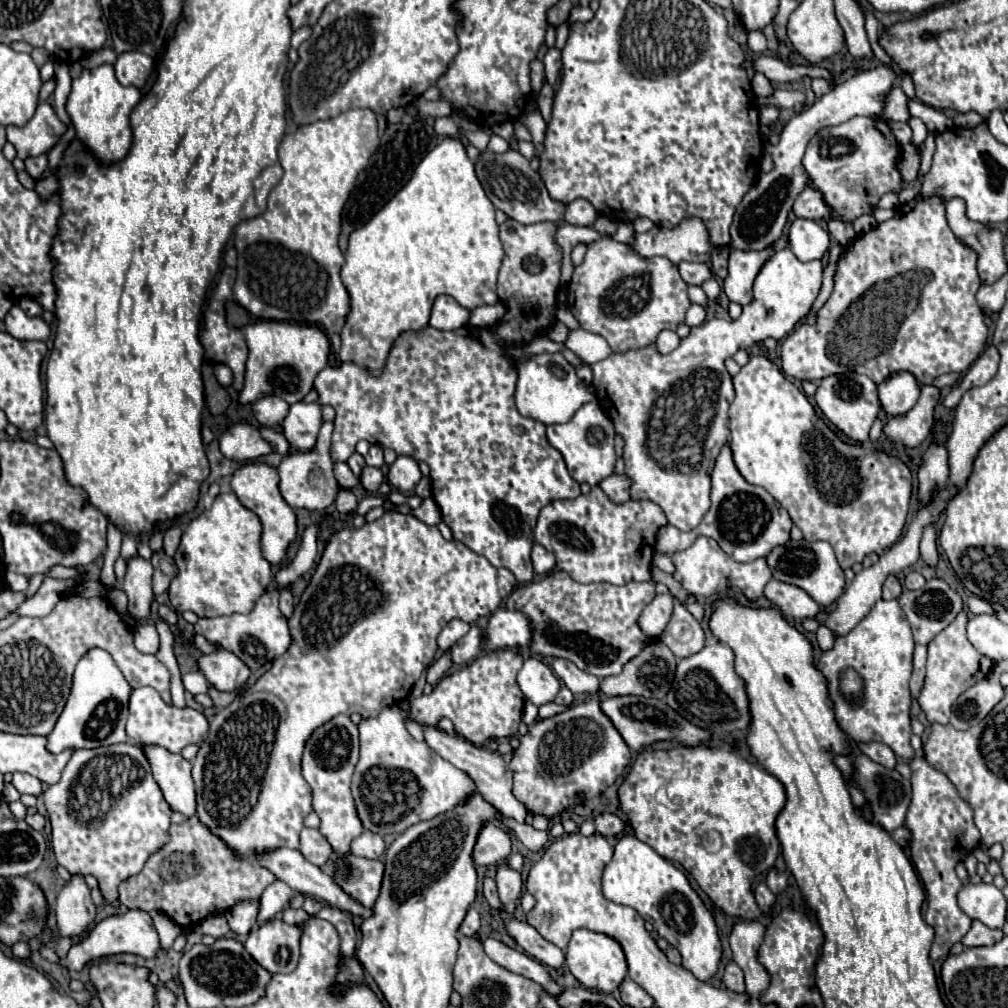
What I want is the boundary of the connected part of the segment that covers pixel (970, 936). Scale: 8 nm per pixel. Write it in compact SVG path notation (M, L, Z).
M973 920L973 926L969 928L969 932L963 936L963 946L971 948L971 946L993 946L995 942L999 942L1003 938L1001 930L991 930L985 924L981 924L979 920Z

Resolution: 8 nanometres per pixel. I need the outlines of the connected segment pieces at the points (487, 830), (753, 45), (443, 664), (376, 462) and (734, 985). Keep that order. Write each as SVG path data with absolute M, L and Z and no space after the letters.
M485 822L473 846L473 862L479 866L501 864L507 860L509 854L511 854L511 840L507 832L495 826L493 822Z
M749 32L749 50L751 52L765 52L767 50L767 40L763 32Z
M443 654L441 658L437 660L437 662L433 662L428 670L426 675L426 682L431 685L436 685L437 680L440 680L446 672L453 666L453 662L451 662L451 656L449 654Z
M371 446L367 456L365 456L365 462L367 462L367 466L381 468L383 466L383 450L379 446Z
M729 962L725 966L725 974L723 974L723 982L729 990L733 992L745 992L745 982L743 982L743 972L735 962Z

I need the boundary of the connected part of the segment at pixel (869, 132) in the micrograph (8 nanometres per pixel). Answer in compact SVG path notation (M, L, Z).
M851 118L833 128L821 128L807 144L803 166L811 178L809 186L819 188L827 196L827 204L835 208L835 216L849 222L871 212L871 204L883 194L907 188L897 170L899 152L899 142L887 122L879 118Z

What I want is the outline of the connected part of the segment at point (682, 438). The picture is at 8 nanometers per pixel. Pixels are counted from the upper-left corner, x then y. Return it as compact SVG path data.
M789 248L773 252L771 258L761 266L753 282L753 300L743 306L737 320L709 320L701 326L691 328L689 336L669 352L659 354L655 344L629 352L613 352L609 358L591 364L593 370L593 390L599 398L601 408L609 414L615 424L615 432L623 438L623 462L625 476L631 480L631 500L651 500L663 508L667 522L683 532L699 526L703 514L707 512L711 500L711 470L721 448L729 440L727 410L733 400L731 376L725 368L725 358L731 358L739 348L747 348L765 338L783 340L801 318L805 318L819 294L823 280L821 260L801 262Z

